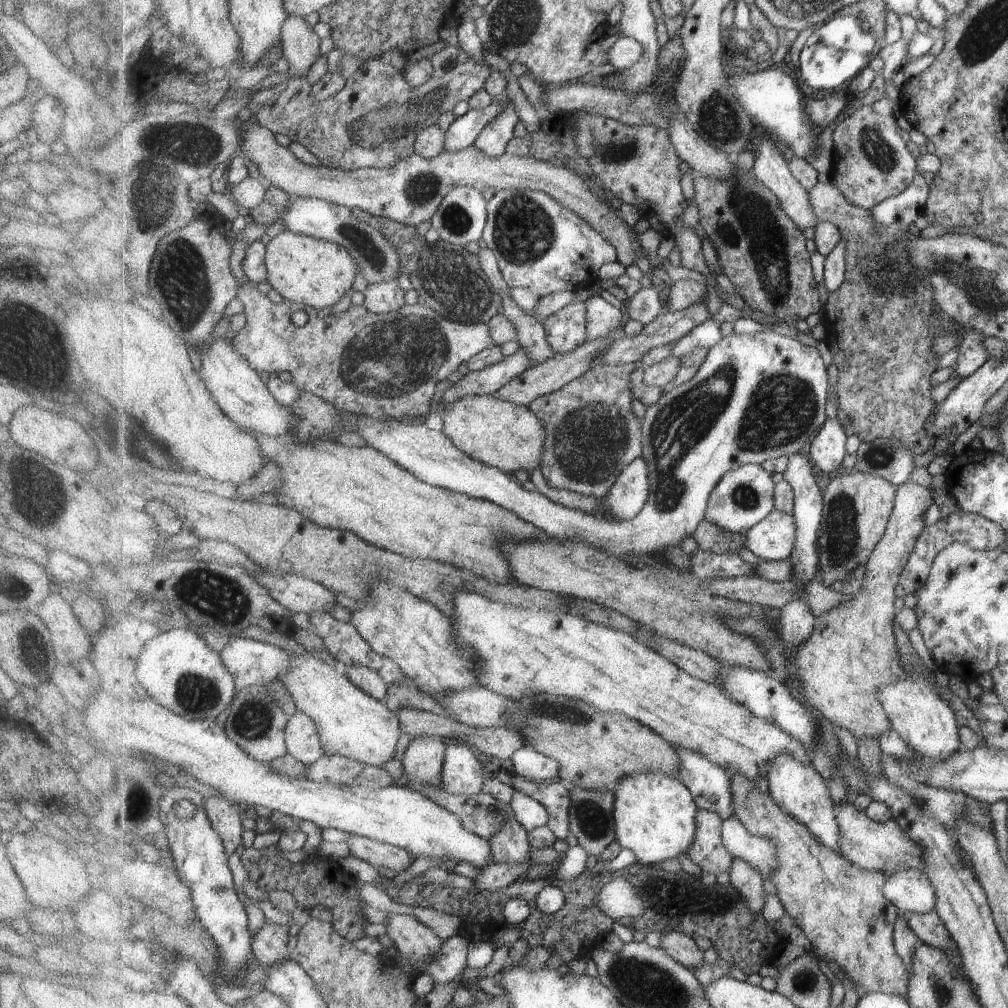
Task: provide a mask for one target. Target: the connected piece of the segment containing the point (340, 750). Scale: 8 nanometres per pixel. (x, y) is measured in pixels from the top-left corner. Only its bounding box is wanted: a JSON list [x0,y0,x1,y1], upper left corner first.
[282,654,403,767]

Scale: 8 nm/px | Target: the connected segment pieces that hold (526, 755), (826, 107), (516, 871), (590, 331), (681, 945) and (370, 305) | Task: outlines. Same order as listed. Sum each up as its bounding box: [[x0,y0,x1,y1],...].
[[512,745,561,782],[805,94,847,130],[473,863,531,891],[585,296,628,342],[660,930,705,969],[363,280,405,314]]

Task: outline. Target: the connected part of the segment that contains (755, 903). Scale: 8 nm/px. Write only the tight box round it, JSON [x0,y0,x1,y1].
[729,859,767,914]

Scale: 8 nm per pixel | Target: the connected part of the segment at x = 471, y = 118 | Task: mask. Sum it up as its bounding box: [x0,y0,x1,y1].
[445,98,508,152]

